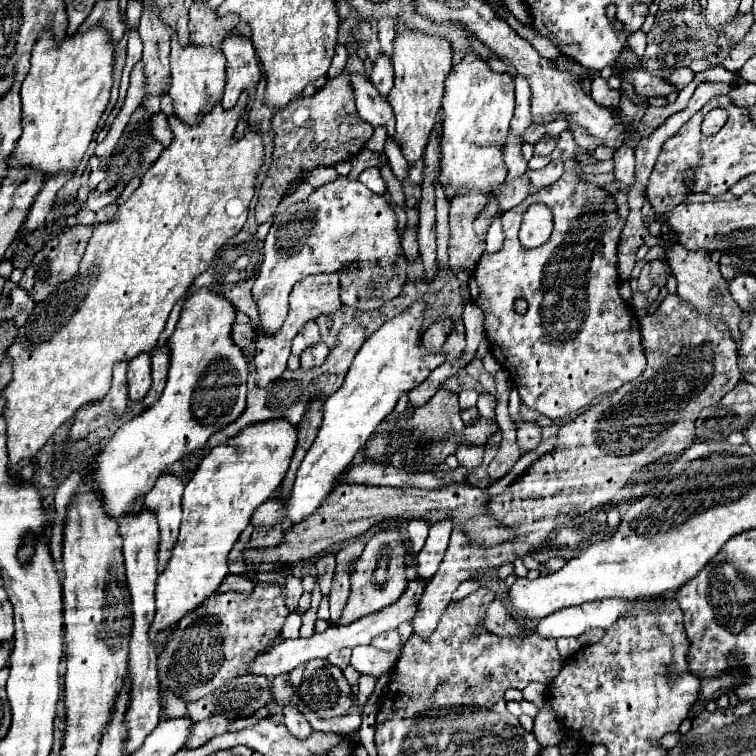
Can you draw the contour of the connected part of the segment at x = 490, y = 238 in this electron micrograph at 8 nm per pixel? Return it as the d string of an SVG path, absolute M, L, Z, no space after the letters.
M495 220L489 230L487 230L487 252L497 252L503 246L503 230L501 230L501 222Z

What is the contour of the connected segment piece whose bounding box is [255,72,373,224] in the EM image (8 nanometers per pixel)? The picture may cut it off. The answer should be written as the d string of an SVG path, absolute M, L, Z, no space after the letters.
M347 72L327 80L327 84L313 96L299 96L287 108L275 112L271 126L275 132L275 150L255 206L255 218L259 224L275 214L285 190L295 180L303 180L303 170L307 176L317 166L335 166L337 162L351 160L373 136L373 126L363 122L357 114L355 94L351 92L351 76Z

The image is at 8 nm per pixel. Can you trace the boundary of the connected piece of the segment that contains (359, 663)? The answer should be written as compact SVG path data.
M401 636L399 646L389 652L379 650L375 646L355 646L353 656L351 656L351 666L361 674L381 678L393 670L393 666L397 664L397 660L401 656L401 648L405 642L407 642L407 638Z

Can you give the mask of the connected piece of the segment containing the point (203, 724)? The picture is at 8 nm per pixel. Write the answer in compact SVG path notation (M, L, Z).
M211 716L207 720L201 720L201 722L195 722L195 728L191 728L191 736L187 738L187 744L183 748L199 748L203 746L205 742L209 742L213 736L217 734L223 734L227 732L229 724L233 724L235 720L227 720L223 716Z

